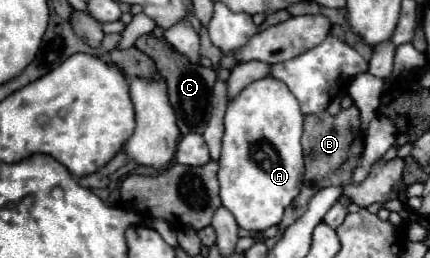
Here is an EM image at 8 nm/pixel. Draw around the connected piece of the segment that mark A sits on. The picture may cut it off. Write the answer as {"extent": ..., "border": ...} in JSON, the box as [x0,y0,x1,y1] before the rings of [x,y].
{"extent":[217,78,305,232],"border":[[[261,78],[229,102],[217,176],[223,206],[235,216],[239,228],[263,232],[279,224],[285,208],[299,196],[305,176],[301,136],[303,116],[297,98],[281,80]]]}

